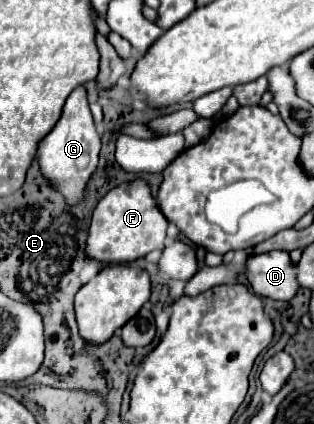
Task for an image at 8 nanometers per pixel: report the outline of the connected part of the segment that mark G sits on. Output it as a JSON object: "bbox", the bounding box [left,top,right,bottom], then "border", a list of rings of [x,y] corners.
{"bbox":[37,85,101,205],"border":[[[79,85],[67,97],[61,119],[49,131],[49,135],[41,139],[39,151],[37,151],[41,173],[65,195],[69,205],[77,203],[83,197],[85,185],[87,185],[89,177],[93,175],[93,171],[97,167],[99,149],[101,149],[101,137],[99,137],[99,131],[97,131],[97,127],[93,123],[91,111],[89,111],[87,89],[85,89],[85,85]]]}

